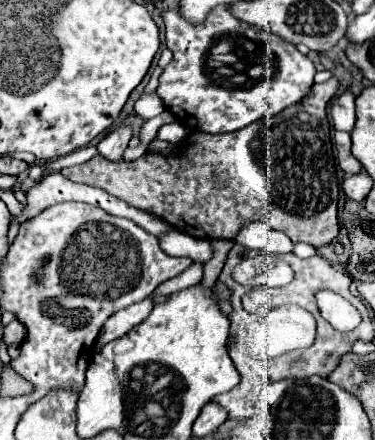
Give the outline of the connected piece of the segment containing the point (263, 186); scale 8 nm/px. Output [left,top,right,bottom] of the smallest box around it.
[62,78,338,248]

